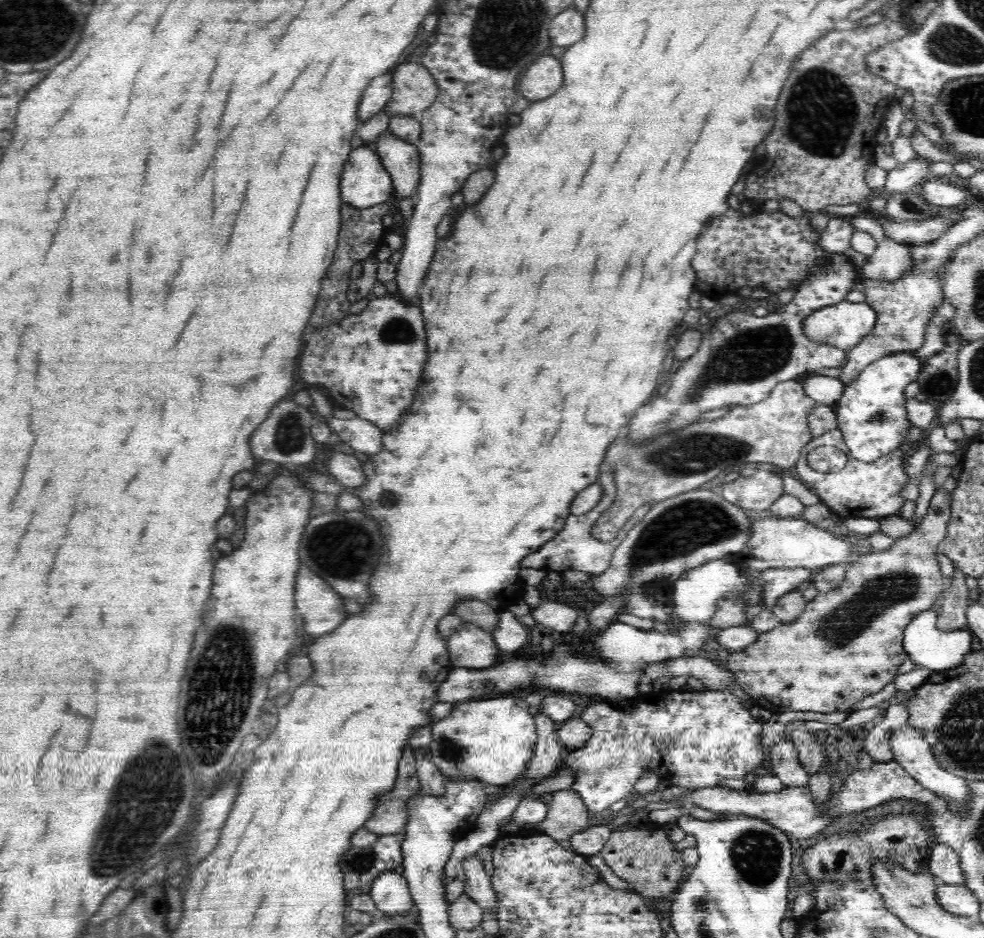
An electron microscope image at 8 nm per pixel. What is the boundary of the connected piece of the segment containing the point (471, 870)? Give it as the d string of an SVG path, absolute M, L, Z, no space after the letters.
M470 855L466 860L463 870L465 878L464 892L470 899L476 901L484 912L497 914L497 897L495 889L492 888L490 878L484 871L484 864L476 855Z

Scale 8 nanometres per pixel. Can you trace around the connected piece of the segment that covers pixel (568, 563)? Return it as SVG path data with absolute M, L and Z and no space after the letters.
M608 471L598 475L597 482L602 485L602 498L598 500L598 504L596 504L592 510L586 511L586 514L571 514L568 516L564 528L560 530L554 538L550 538L544 546L540 546L538 552L534 552L534 554L530 554L528 558L524 558L524 564L521 564L522 568L536 568L537 570L544 570L547 574L552 572L563 574L568 570L576 570L587 573L590 576L599 576L608 570L611 566L616 547L624 540L624 538L626 538L627 532L632 530L641 522L644 516L648 514L648 511L652 508L652 504L642 505L639 509L636 509L632 518L627 520L627 523L620 529L620 532L616 535L614 540L602 542L595 539L590 534L590 530L592 530L592 526L595 526L596 521L600 518L600 514L612 506L612 502L614 502L616 496L614 471Z

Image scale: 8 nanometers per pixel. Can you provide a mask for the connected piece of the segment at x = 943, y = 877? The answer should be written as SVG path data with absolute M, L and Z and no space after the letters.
M938 842L931 846L928 867L939 883L965 886L959 856L948 845Z

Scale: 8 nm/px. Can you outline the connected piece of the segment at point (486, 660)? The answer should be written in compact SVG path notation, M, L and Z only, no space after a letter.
M466 623L446 638L451 664L456 668L482 670L498 665L505 657L498 657L498 645L494 642L492 633L480 629L478 626Z

